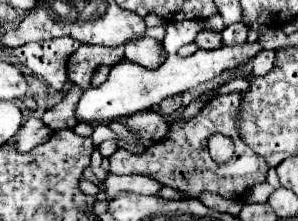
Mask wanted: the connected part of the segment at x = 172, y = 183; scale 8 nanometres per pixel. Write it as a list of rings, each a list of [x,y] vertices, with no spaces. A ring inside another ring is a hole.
[[[239,93],[219,95],[219,97],[213,97],[195,117],[191,117],[191,119],[175,117],[171,121],[169,139],[151,145],[145,153],[137,155],[125,147],[119,147],[109,157],[111,173],[145,175],[145,177],[151,177],[151,179],[159,181],[161,185],[167,185],[175,191],[189,193],[189,197],[199,197],[201,193],[217,193],[225,199],[241,199],[251,187],[265,181],[265,173],[267,173],[269,165],[241,139],[239,129],[237,129],[239,105],[241,105]],[[215,133],[227,135],[235,143],[235,155],[223,165],[215,163],[207,151],[207,139]]]

